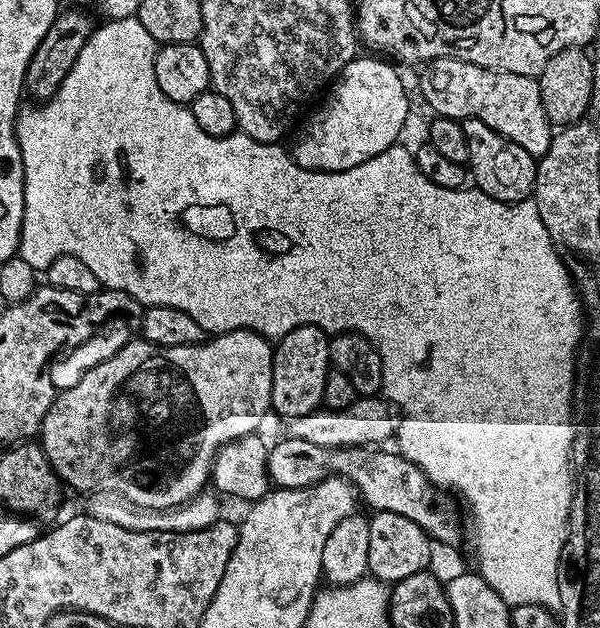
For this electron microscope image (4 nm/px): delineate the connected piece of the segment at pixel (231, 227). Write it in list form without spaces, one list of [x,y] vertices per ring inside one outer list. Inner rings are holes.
[[[133,16],[118,20],[107,20],[104,24],[106,25],[99,24],[93,35],[88,39],[88,43],[84,43],[72,71],[68,71],[64,83],[60,83],[54,97],[34,107],[38,109],[30,109],[27,113],[25,110],[18,114],[17,135],[20,151],[23,153],[24,179],[20,256],[34,270],[44,271],[52,262],[60,259],[60,255],[76,255],[76,259],[82,260],[95,273],[101,288],[124,291],[128,295],[132,295],[132,299],[136,299],[143,307],[152,305],[176,307],[180,311],[184,311],[184,315],[192,315],[192,319],[196,319],[196,323],[200,323],[200,327],[208,335],[231,333],[234,329],[251,329],[252,332],[259,333],[261,337],[277,339],[288,335],[288,331],[305,325],[320,327],[328,335],[336,333],[359,333],[364,335],[374,344],[382,360],[382,366],[384,367],[382,393],[385,400],[396,409],[398,405],[399,410],[397,409],[397,412],[400,417],[400,412],[402,412],[403,421],[401,417],[396,425],[397,452],[401,453],[404,459],[411,461],[420,471],[424,471],[424,475],[428,475],[431,483],[438,486],[439,489],[453,491],[459,498],[462,496],[466,500],[467,507],[470,508],[470,517],[474,520],[474,553],[478,556],[477,572],[482,574],[483,579],[511,607],[532,603],[533,605],[543,605],[545,609],[551,611],[561,610],[558,570],[562,561],[562,548],[566,546],[566,526],[570,524],[570,508],[574,498],[574,471],[572,468],[572,454],[574,452],[574,367],[578,356],[578,347],[582,343],[584,332],[584,306],[580,300],[578,290],[574,287],[574,281],[570,278],[570,274],[567,273],[566,267],[562,263],[562,257],[556,251],[556,247],[548,235],[548,227],[544,227],[544,219],[540,219],[540,211],[536,211],[536,203],[533,199],[511,202],[497,201],[488,195],[484,195],[476,187],[463,187],[461,189],[436,187],[436,183],[432,183],[432,179],[427,179],[418,170],[414,162],[413,152],[409,148],[406,150],[402,143],[396,143],[392,147],[380,151],[380,155],[376,155],[356,167],[348,167],[344,171],[325,173],[324,171],[300,167],[295,163],[293,156],[287,150],[285,153],[281,149],[283,146],[278,143],[265,145],[241,131],[229,133],[226,137],[208,135],[208,131],[203,131],[200,128],[200,123],[196,123],[196,119],[192,119],[187,106],[176,104],[172,99],[168,99],[168,95],[164,95],[164,91],[160,91],[160,83],[156,83],[156,55],[160,45],[159,42],[152,39],[152,35],[148,35],[148,31],[144,31],[144,23],[140,23],[137,16]]]

